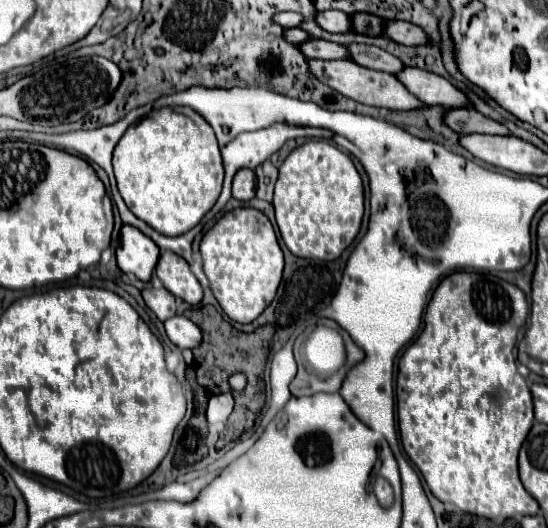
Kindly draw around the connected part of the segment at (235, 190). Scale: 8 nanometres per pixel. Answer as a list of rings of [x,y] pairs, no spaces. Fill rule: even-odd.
[[[240,170],[232,182],[232,196],[236,200],[252,200],[256,190],[256,176],[252,170]]]

